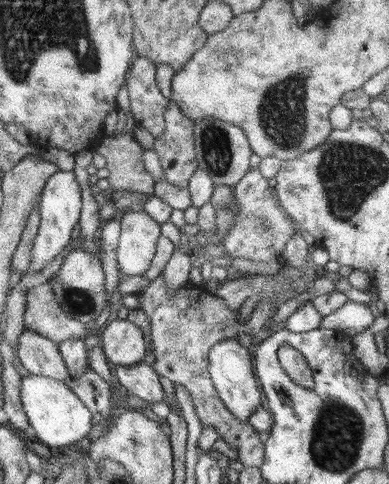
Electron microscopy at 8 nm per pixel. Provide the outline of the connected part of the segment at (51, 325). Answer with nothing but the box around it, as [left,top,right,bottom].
[23,282,86,344]

